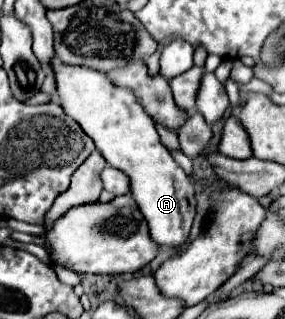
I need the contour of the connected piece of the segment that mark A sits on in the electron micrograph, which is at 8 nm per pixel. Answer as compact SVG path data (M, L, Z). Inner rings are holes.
M55 61L51 63L51 67L53 67L57 95L59 95L59 103L61 103L63 111L69 117L73 117L81 125L81 129L95 141L95 147L101 151L101 155L105 157L105 161L111 167L121 169L121 171L125 171L129 175L129 179L131 179L131 195L135 197L139 209L143 211L143 215L145 215L145 219L149 223L151 237L161 247L183 247L185 243L189 243L189 229L191 229L191 223L195 219L193 185L191 185L187 173L173 161L173 157L169 155L169 151L161 143L153 119L145 113L143 105L137 101L133 91L127 89L127 87L113 85L107 79L105 73L89 69L89 67L77 67L77 65L55 63Z

